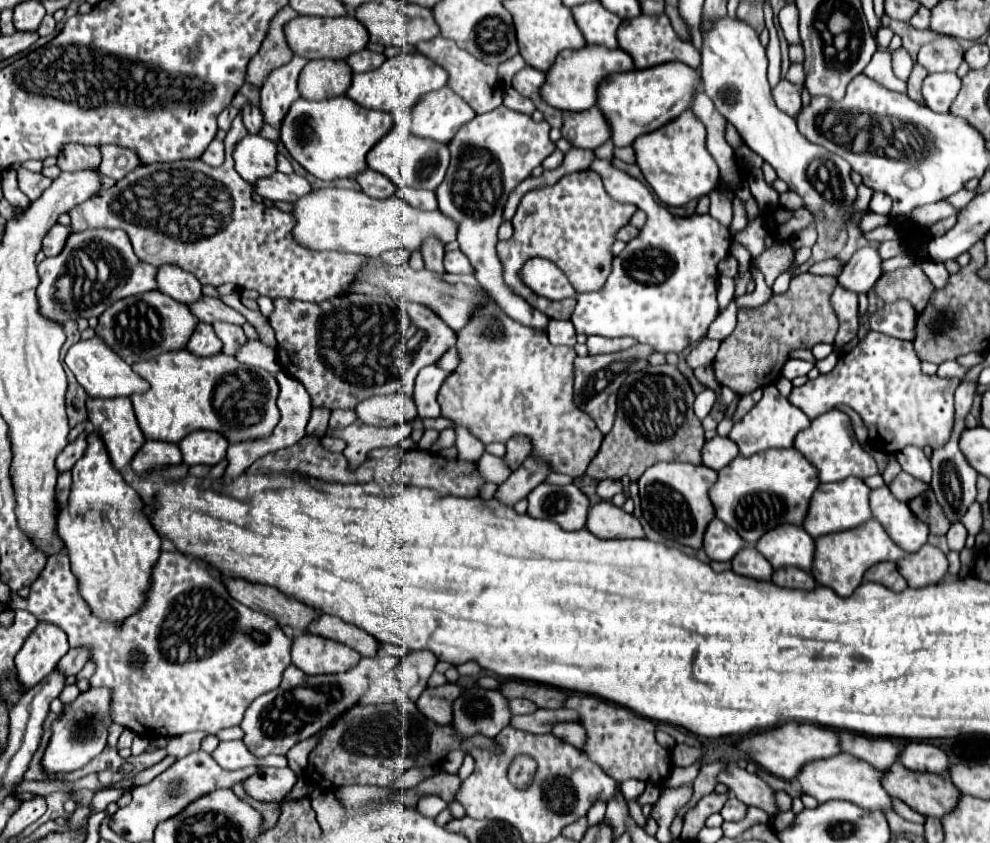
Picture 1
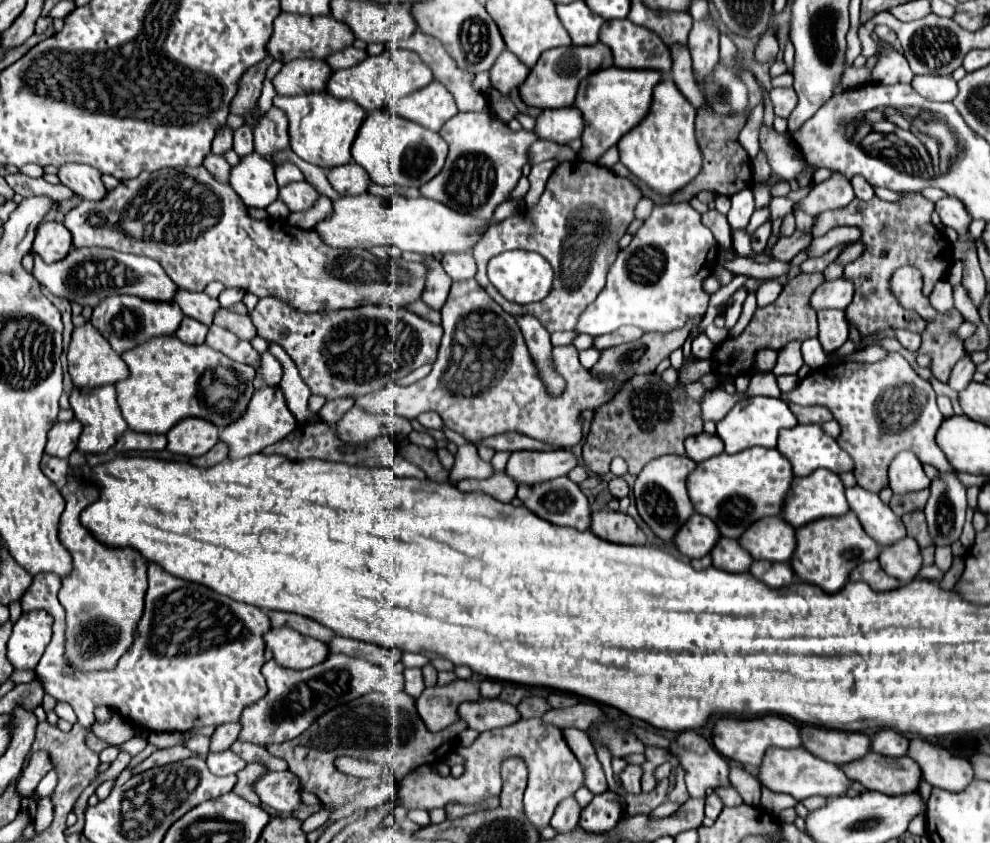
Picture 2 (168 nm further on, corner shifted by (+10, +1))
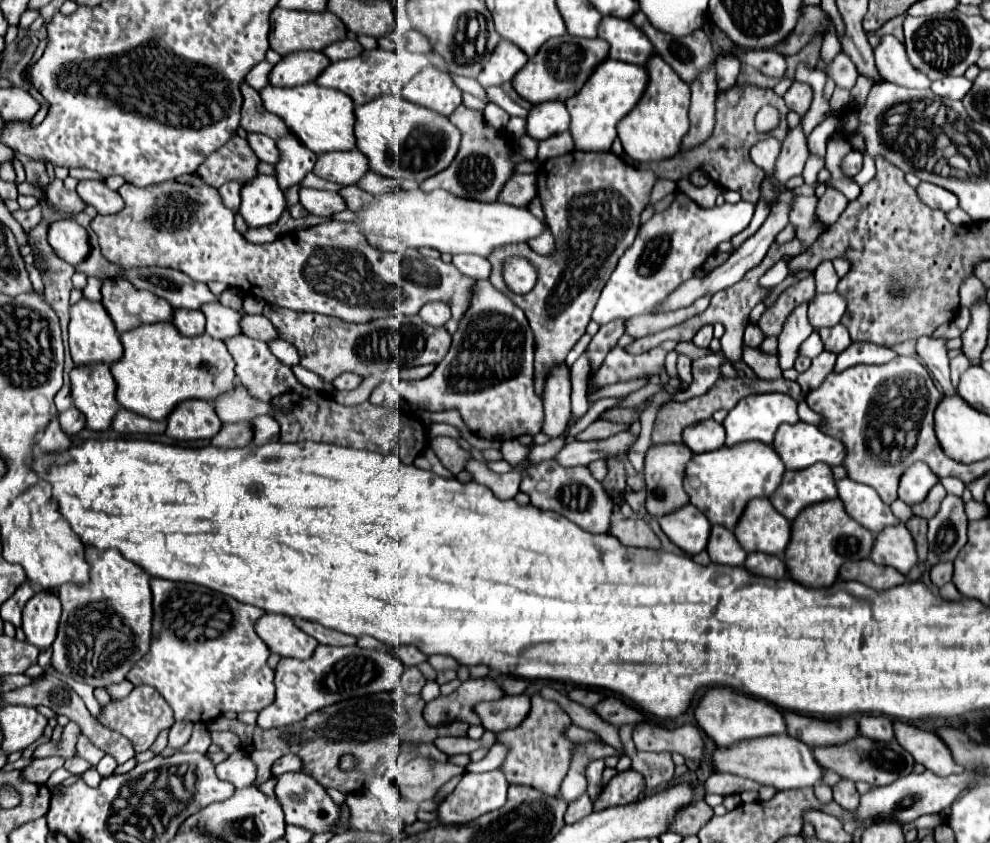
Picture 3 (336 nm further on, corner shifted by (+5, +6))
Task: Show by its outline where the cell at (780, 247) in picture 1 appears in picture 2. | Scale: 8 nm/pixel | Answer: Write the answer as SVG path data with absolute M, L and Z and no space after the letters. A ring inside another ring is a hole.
M794 232L788 238L778 238L778 242L770 248L770 258L772 260L780 260L780 262L790 262L802 248L806 248L810 244L812 236L804 236L800 232Z

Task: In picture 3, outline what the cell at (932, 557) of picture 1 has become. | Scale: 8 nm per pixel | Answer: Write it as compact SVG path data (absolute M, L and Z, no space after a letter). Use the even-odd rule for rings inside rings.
M897 523L879 531L875 535L875 543L873 543L869 559L873 563L891 565L899 573L907 575L909 569L917 563L917 551L905 523Z

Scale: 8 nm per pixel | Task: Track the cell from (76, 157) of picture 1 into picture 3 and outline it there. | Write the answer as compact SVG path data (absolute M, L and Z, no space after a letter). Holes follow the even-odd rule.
M81 181L77 185L79 197L97 209L99 215L115 215L123 209L123 199L117 191L107 189L103 181Z

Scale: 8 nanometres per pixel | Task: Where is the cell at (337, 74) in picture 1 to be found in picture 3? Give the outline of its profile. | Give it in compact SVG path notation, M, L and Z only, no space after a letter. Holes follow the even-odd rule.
M297 51L291 55L281 57L281 61L277 65L273 65L271 73L269 73L269 83L277 85L277 87L297 87L297 85L305 85L317 79L317 73L321 73L331 61L321 53L321 51Z

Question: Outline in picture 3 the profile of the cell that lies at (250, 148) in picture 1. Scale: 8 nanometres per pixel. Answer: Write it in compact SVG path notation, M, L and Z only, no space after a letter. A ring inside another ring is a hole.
M259 175L253 183L249 183L249 187L241 189L239 215L245 219L249 229L277 223L285 209L287 201L283 191L277 187L275 177Z

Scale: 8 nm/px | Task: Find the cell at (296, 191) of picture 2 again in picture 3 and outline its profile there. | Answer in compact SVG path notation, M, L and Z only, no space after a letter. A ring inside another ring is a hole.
M299 189L299 203L313 215L331 217L335 213L345 211L345 199L333 191L319 191L319 189Z

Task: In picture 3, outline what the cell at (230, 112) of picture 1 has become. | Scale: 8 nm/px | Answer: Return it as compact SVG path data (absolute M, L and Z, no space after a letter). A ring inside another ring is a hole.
M235 137L229 141L229 145L221 147L221 151L215 151L211 157L207 157L195 173L203 183L219 189L227 181L239 181L241 185L247 185L259 175L257 165L259 157L249 143L241 137Z

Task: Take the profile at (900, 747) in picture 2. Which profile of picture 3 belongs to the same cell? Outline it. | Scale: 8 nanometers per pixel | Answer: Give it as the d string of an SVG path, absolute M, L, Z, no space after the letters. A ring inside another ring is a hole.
M861 715L859 733L863 737L875 739L875 741L891 741L891 739L895 739L893 723L885 715Z

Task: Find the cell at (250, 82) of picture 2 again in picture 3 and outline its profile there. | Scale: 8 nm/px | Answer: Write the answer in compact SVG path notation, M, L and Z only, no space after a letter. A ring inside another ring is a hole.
M245 81L241 83L241 93L243 93L241 127L247 133L261 133L261 135L267 135L271 139L281 139L281 137L289 135L285 123L281 123L281 119L277 119L275 115L269 115L261 107L259 93L253 87L249 87Z

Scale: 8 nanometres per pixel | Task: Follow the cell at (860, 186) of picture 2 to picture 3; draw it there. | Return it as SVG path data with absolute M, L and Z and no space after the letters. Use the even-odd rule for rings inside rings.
M851 149L841 161L841 171L847 177L855 177L861 171L861 167L863 167L863 155L859 151L855 151L855 149Z

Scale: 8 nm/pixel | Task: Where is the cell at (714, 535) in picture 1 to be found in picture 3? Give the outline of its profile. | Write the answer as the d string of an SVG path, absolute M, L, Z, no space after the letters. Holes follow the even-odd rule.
M691 503L659 519L663 533L687 555L697 555L707 547L711 523Z

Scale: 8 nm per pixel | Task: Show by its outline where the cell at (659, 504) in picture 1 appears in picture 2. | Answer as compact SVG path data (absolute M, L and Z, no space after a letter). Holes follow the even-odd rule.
M662 456L662 458L650 460L644 466L644 470L636 476L634 496L636 496L638 514L652 528L652 532L662 540L672 542L678 530L688 520L688 516L694 514L694 506L686 492L686 478L694 470L696 470L696 462L690 460L688 456Z

